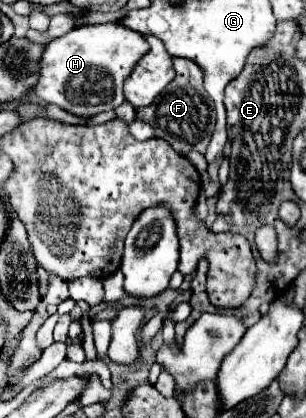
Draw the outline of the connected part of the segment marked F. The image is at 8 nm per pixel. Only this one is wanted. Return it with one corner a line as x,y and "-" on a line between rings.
174,58
174,70
176,78
162,90
162,94
150,106
138,108
136,118
148,122
154,128
156,138
166,140
182,156
186,156
192,150
204,154
212,138
216,120
214,104
210,104
210,96
206,96
204,90
204,74
198,68
198,64
186,58

